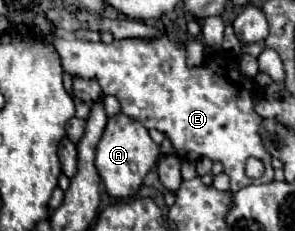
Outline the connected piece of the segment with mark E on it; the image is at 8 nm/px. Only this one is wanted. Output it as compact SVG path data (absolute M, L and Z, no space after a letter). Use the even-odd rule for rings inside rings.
M169 30L157 40L113 40L111 44L65 40L53 32L47 32L45 40L59 52L65 72L97 80L105 96L119 100L121 114L141 122L145 128L165 132L181 160L195 162L207 156L221 162L223 172L231 178L231 192L251 182L265 184L273 180L271 156L257 134L261 116L253 110L255 86L251 78L241 76L235 62L213 56L213 60L205 60L197 68L187 68L185 42L177 30ZM251 156L263 162L263 178L247 178L245 160Z

